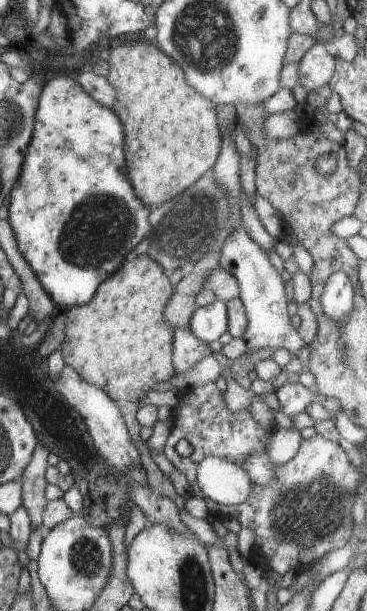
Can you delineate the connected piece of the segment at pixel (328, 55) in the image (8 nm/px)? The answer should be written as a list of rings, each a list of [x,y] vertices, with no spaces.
[[[326,43],[312,46],[299,64],[299,84],[308,93],[329,84],[335,74],[336,55]]]

